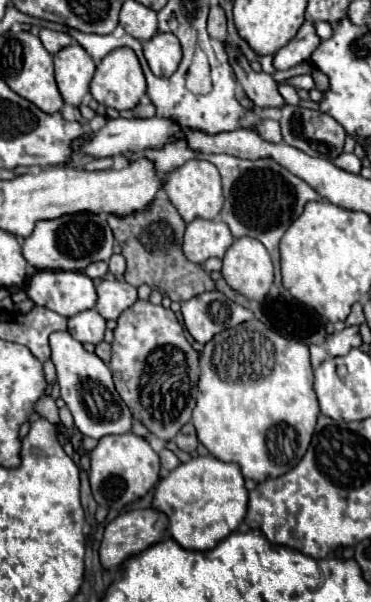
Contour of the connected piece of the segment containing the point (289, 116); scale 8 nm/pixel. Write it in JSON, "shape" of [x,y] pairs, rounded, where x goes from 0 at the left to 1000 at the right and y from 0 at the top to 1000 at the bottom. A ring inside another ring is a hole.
{"shape":[[[768,174],[757,181],[752,204],[763,234],[838,261],[903,267],[925,254],[935,221],[881,188],[801,174]]]}

